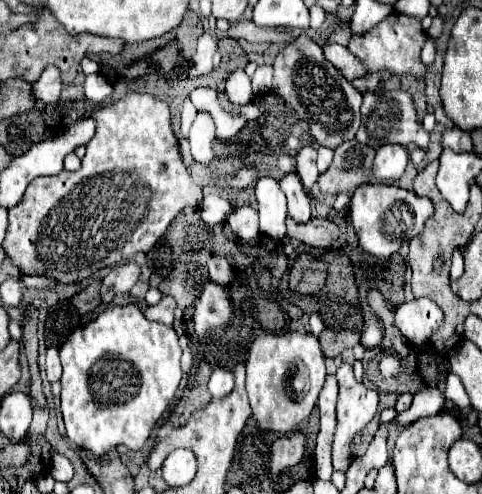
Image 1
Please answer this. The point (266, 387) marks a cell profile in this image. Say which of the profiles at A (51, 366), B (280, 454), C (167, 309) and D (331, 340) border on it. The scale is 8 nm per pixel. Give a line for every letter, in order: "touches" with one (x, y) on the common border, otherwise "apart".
A: apart
B: touches (289, 432)
C: apart
D: touches (320, 347)

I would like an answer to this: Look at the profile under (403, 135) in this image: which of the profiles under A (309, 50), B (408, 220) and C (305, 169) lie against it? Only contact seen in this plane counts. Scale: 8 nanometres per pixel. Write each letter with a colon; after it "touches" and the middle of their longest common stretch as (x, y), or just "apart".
A: touches (360, 116)
B: apart
C: apart

